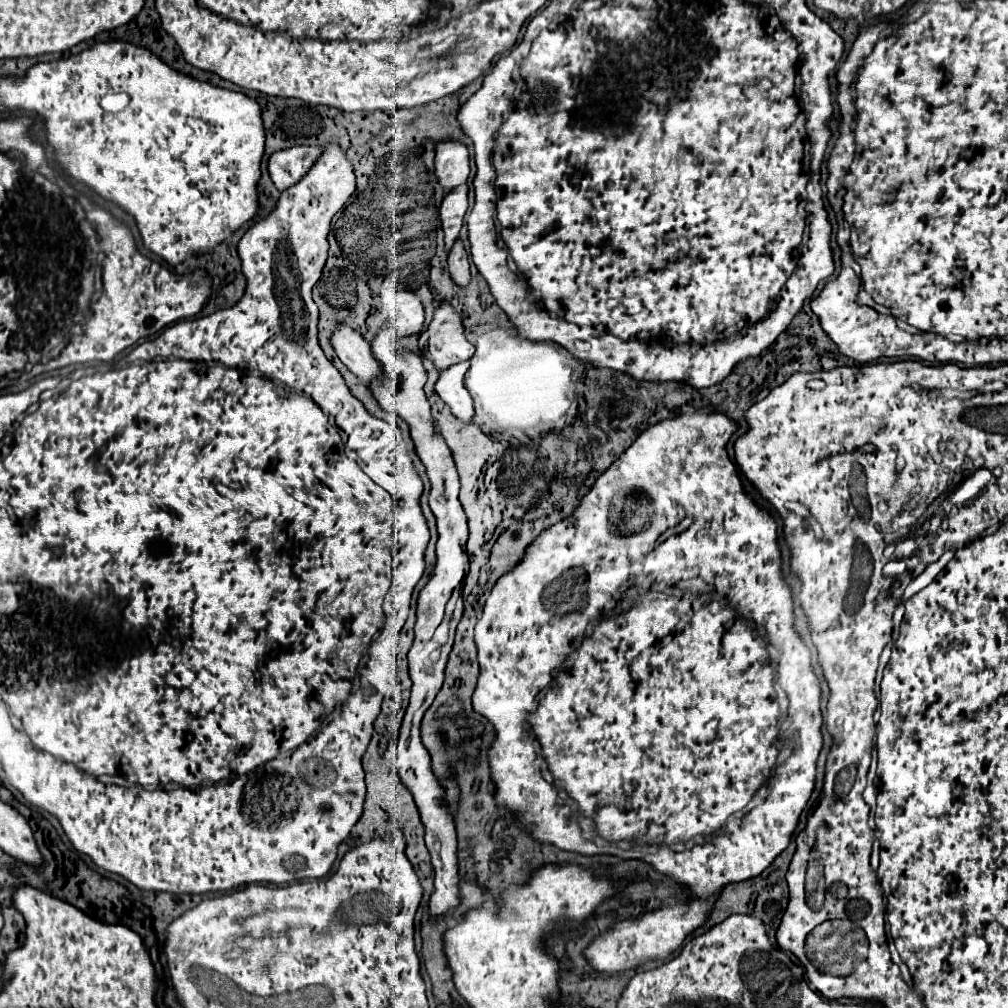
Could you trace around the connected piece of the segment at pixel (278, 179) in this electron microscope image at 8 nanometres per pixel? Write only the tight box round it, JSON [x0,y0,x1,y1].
[268,145,322,191]

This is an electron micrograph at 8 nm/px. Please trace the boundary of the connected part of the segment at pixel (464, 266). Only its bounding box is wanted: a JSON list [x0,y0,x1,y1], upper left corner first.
[448,239,470,287]

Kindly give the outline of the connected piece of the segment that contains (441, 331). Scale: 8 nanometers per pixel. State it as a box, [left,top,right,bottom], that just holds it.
[420,301,474,371]

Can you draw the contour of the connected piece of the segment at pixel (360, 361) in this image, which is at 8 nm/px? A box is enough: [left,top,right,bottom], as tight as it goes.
[330,323,382,385]

